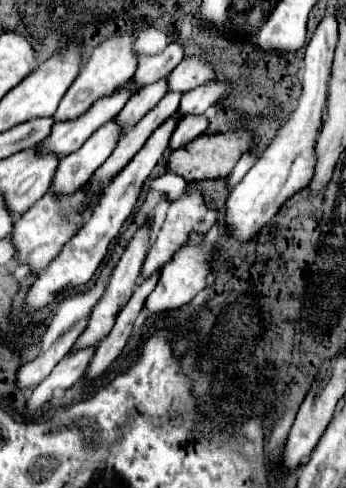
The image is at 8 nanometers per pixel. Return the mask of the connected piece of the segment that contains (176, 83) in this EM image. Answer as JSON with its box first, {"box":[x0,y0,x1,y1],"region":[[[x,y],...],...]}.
{"box":[166,56,214,94],"region":[[[190,56],[190,58],[184,58],[178,64],[178,68],[174,68],[174,72],[166,78],[166,82],[168,82],[168,92],[186,94],[212,78],[214,78],[212,66],[198,56]]]}

